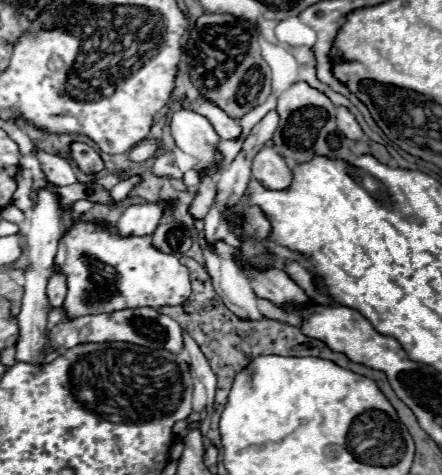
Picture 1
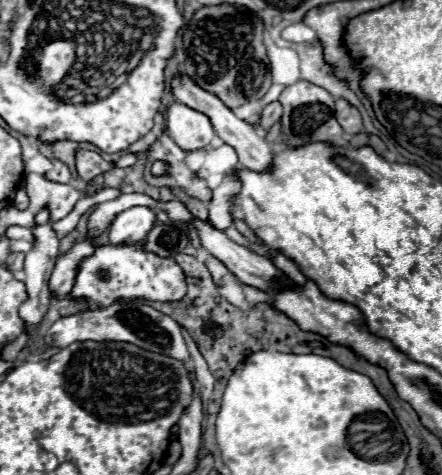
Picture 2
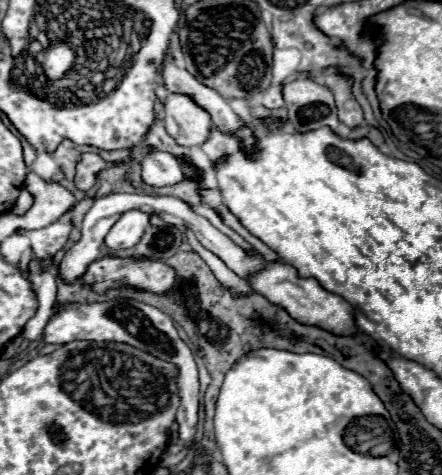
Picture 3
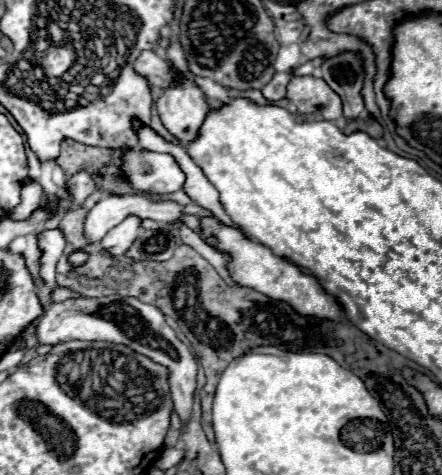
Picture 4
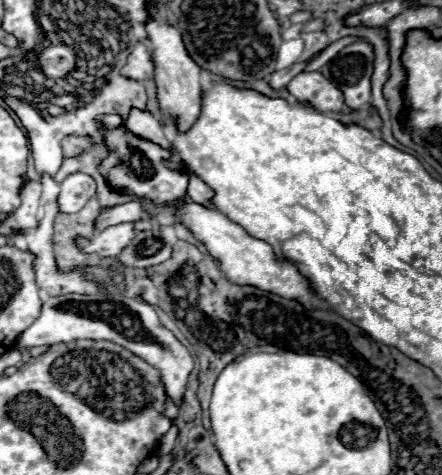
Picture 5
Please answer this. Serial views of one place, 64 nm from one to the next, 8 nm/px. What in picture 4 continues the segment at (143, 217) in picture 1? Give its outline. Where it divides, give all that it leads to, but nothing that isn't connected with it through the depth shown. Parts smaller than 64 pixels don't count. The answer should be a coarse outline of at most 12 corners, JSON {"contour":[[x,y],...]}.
{"contour":[[128,216],[114,226],[100,246],[122,256],[140,232],[140,218]]}

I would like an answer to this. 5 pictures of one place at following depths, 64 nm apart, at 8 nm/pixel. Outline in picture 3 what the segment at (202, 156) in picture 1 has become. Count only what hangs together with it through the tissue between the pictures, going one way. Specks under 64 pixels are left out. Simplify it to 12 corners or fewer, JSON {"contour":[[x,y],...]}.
{"contour":[[186,94],[162,104],[166,132],[180,146],[202,144],[210,114]]}

